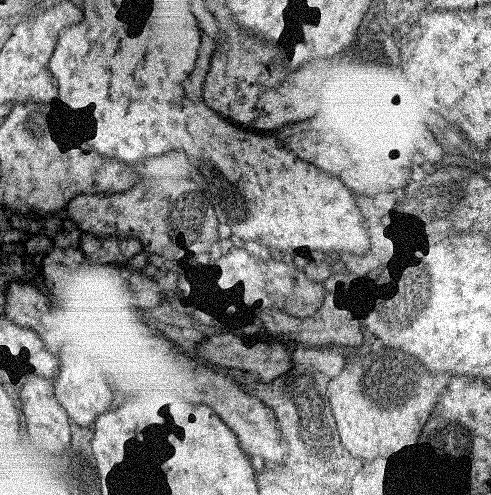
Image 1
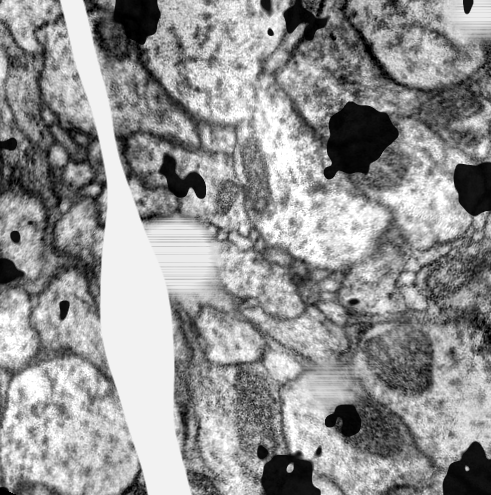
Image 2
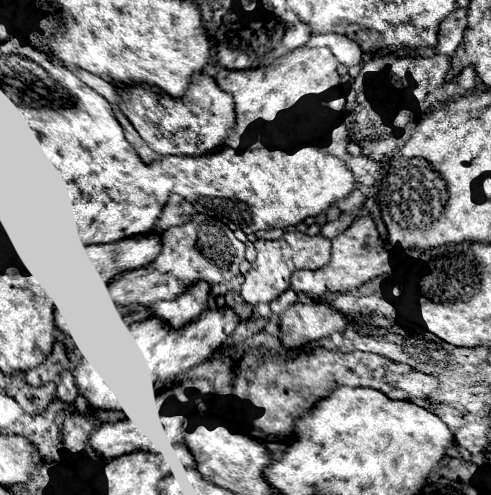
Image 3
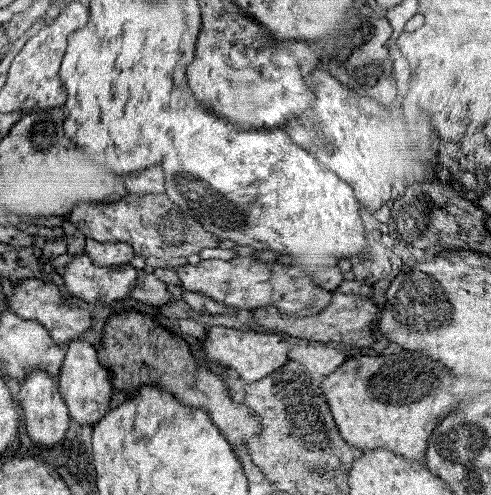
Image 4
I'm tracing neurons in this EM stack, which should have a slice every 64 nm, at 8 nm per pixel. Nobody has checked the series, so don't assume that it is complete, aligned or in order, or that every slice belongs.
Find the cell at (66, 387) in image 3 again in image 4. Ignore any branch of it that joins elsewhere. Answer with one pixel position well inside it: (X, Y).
(54, 249)

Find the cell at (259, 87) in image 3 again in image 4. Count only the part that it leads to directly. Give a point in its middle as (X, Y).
(362, 145)

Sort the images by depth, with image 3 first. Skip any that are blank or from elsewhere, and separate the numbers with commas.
3, 1, 4, 2

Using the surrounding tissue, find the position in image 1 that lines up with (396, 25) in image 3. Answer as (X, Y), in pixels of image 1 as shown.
(489, 150)

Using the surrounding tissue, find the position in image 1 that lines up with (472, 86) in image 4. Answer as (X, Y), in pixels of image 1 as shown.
(482, 93)

